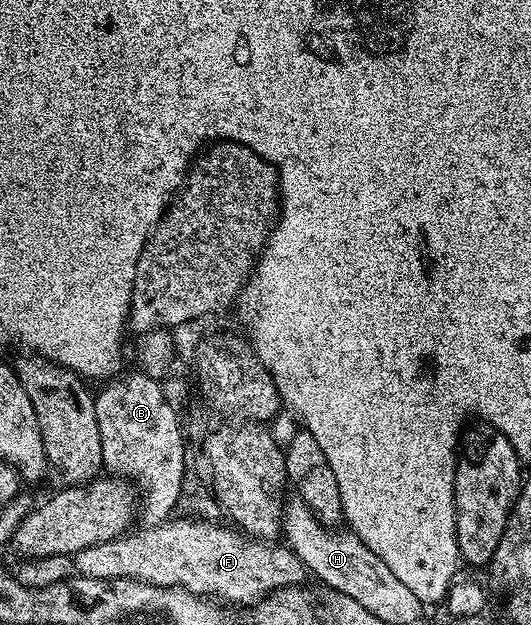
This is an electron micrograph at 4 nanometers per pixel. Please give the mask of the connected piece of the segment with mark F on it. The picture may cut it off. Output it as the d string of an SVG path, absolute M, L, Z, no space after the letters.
M173 524L141 527L107 543L87 547L75 555L76 572L100 581L130 577L165 589L185 589L199 597L222 602L242 601L245 607L265 600L276 589L306 584L306 567L288 544L257 540L238 531L220 533L209 525Z

